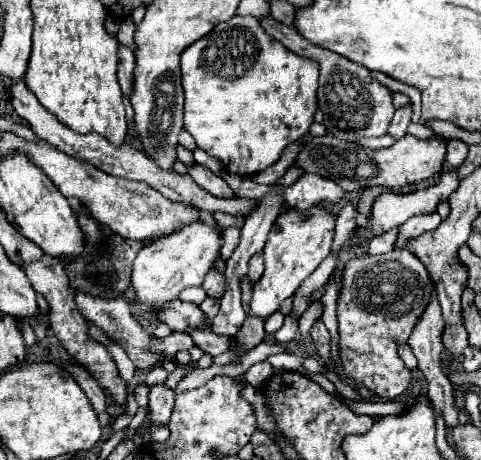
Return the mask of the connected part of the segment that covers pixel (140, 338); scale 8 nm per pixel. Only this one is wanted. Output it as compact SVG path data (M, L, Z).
M76 290L74 302L76 302L78 310L82 312L82 316L86 320L94 322L96 326L100 326L106 332L106 336L110 336L112 340L122 344L122 348L126 350L126 354L130 356L130 360L134 362L136 368L150 368L150 366L160 364L166 358L164 354L150 354L148 352L150 334L136 322L136 318L132 318L126 300L122 300L122 298L112 298L112 300L110 298L100 298L100 296L92 296L92 294L86 294L82 290Z

